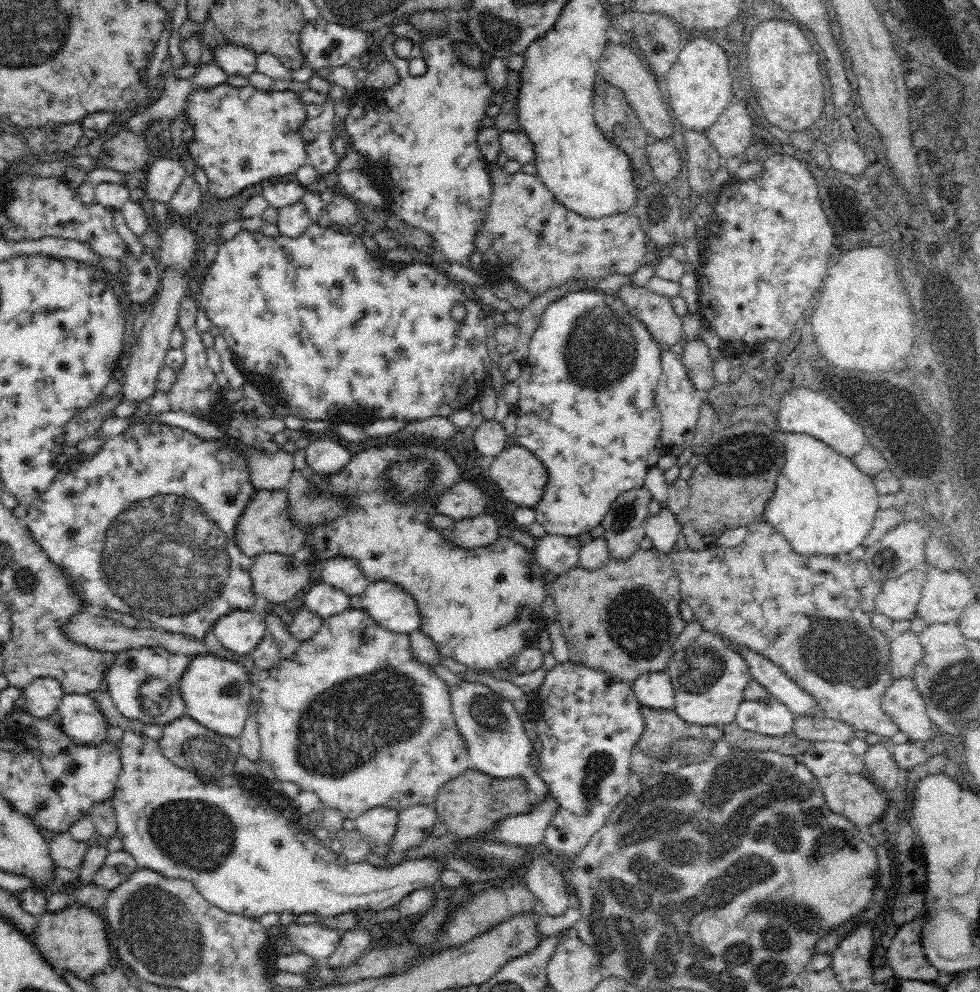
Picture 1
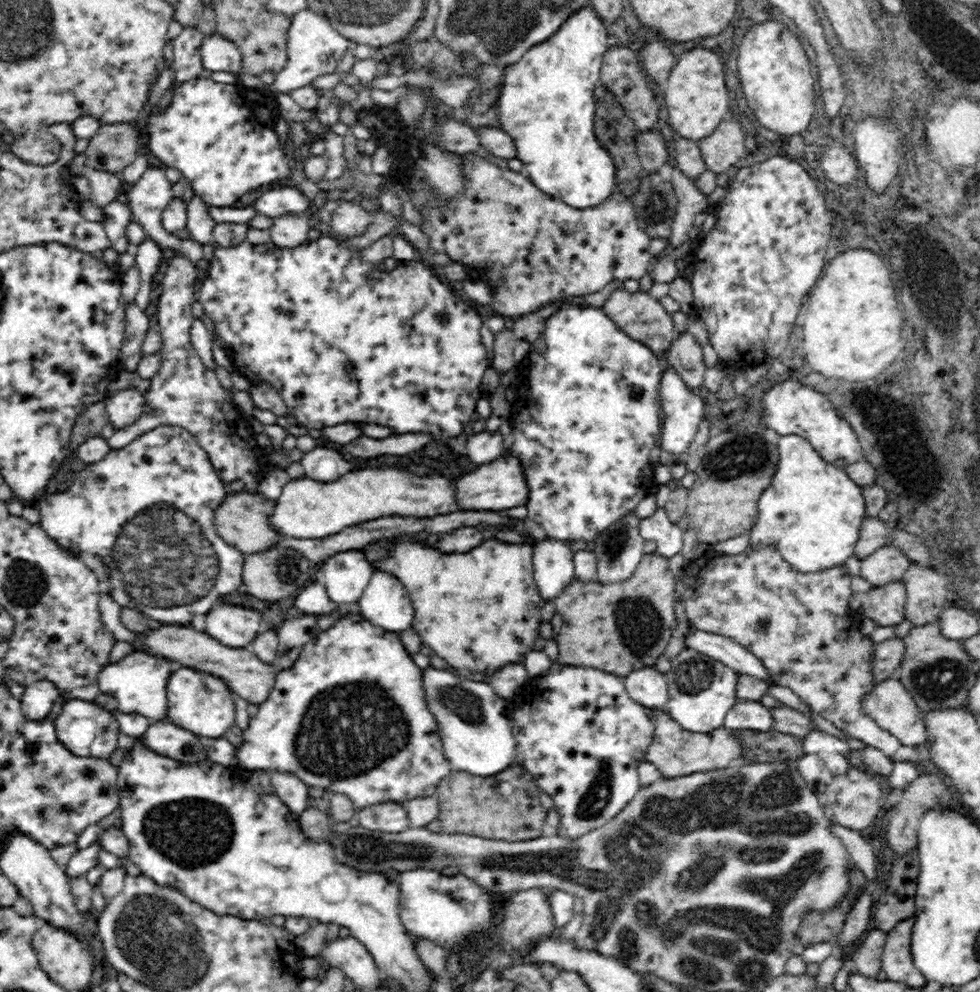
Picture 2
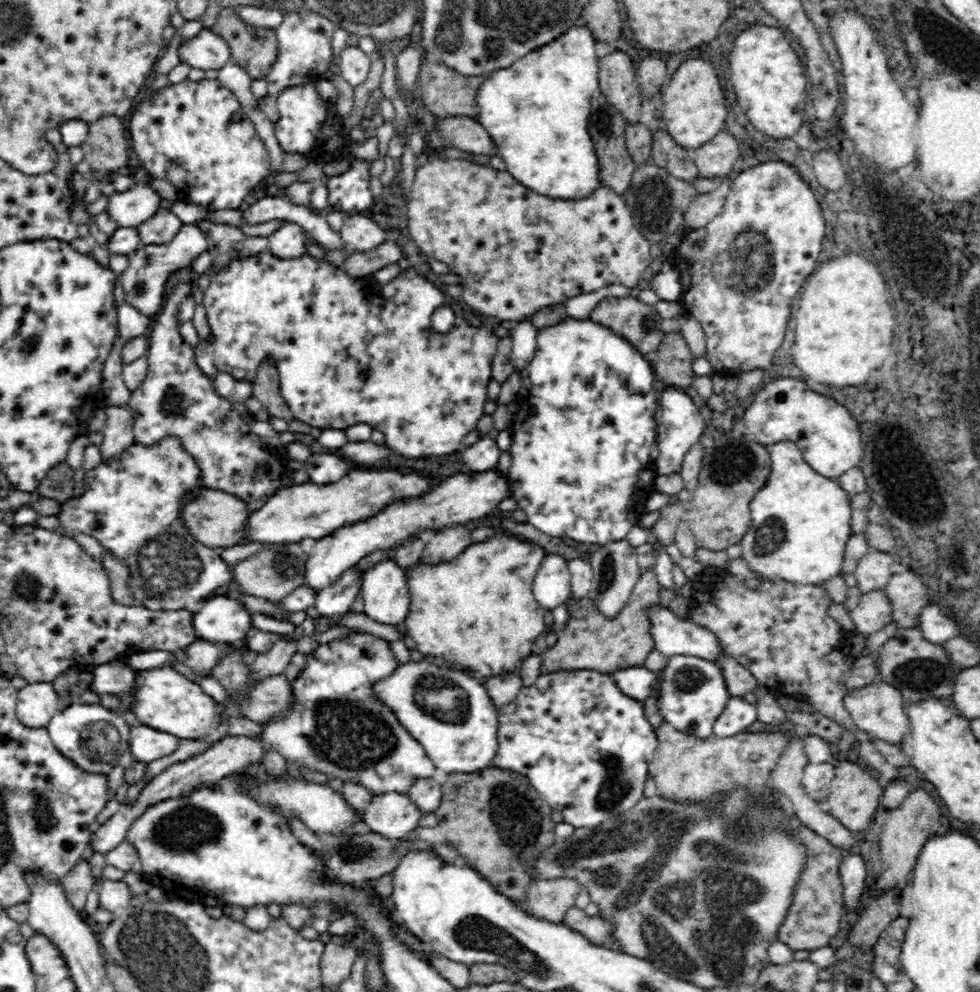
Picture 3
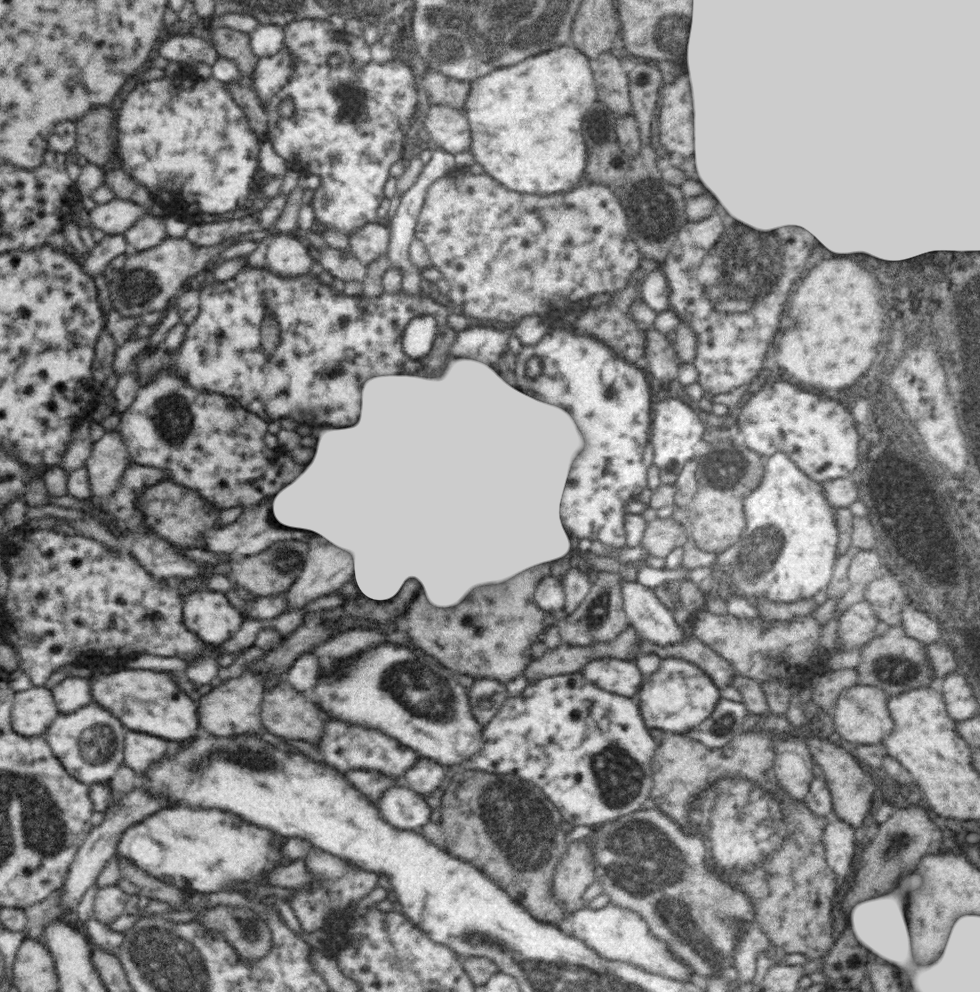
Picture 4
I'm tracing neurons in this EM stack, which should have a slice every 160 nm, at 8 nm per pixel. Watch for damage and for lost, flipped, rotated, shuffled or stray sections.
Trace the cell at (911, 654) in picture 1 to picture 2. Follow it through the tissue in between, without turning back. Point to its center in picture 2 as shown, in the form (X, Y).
(886, 656)

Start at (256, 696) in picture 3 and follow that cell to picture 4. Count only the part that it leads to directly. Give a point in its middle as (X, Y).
(285, 713)

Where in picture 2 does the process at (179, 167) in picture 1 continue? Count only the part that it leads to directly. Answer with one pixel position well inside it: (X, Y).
(149, 194)

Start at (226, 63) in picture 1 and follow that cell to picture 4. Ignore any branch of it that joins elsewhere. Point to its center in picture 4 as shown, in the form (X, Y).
(182, 50)

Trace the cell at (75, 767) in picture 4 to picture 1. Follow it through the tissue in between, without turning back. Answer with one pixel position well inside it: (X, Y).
(81, 719)

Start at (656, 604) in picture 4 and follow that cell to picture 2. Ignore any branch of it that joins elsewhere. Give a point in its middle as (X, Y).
(716, 647)

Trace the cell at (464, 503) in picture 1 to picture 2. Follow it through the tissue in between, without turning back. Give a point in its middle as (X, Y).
(308, 510)

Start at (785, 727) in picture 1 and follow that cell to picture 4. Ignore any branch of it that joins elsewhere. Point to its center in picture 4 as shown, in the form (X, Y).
(724, 724)

